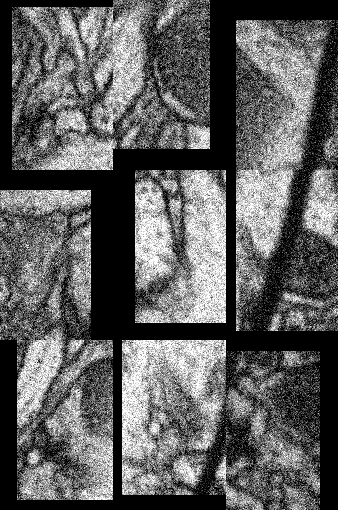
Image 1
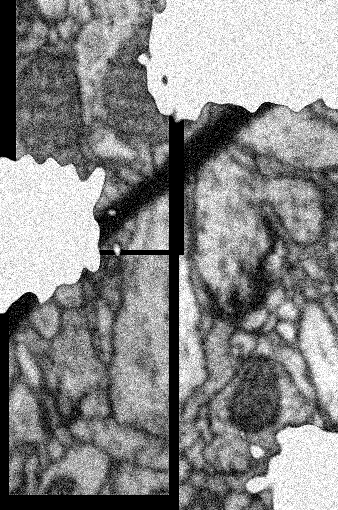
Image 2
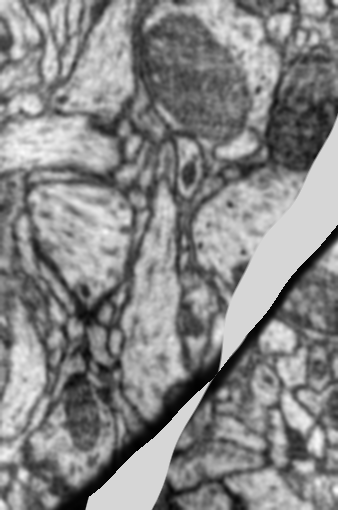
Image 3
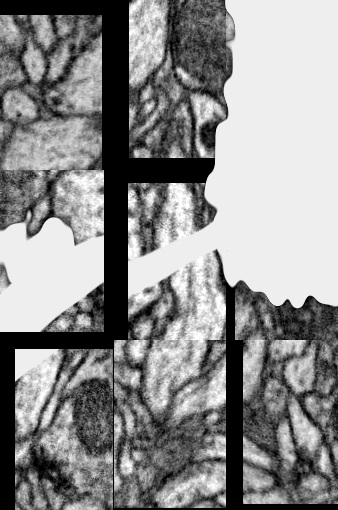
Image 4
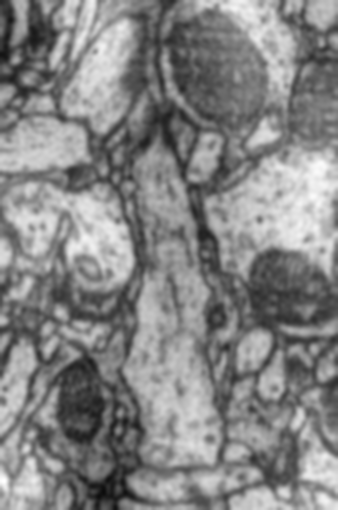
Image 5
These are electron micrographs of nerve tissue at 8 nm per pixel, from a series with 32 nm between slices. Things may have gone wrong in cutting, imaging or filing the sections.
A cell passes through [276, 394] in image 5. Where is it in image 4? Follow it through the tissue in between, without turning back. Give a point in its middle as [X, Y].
[300, 373]

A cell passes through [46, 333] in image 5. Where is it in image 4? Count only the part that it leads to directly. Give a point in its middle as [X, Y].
[65, 323]

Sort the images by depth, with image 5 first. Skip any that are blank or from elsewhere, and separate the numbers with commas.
5, 2, 1, 3, 4

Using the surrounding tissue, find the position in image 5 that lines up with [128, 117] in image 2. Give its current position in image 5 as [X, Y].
[246, 110]

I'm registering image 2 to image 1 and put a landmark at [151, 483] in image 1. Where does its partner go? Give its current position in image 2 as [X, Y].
[213, 488]

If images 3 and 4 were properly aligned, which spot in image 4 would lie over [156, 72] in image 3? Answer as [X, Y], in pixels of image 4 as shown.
[182, 40]

